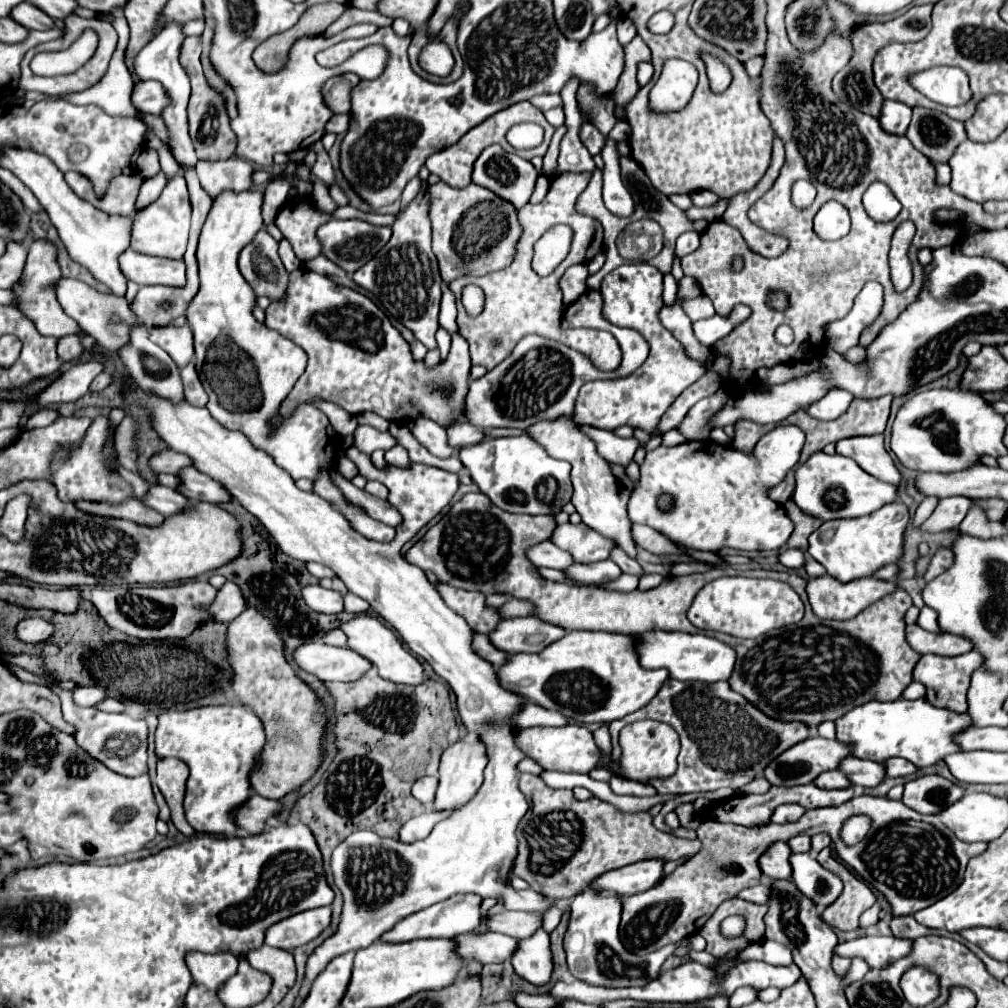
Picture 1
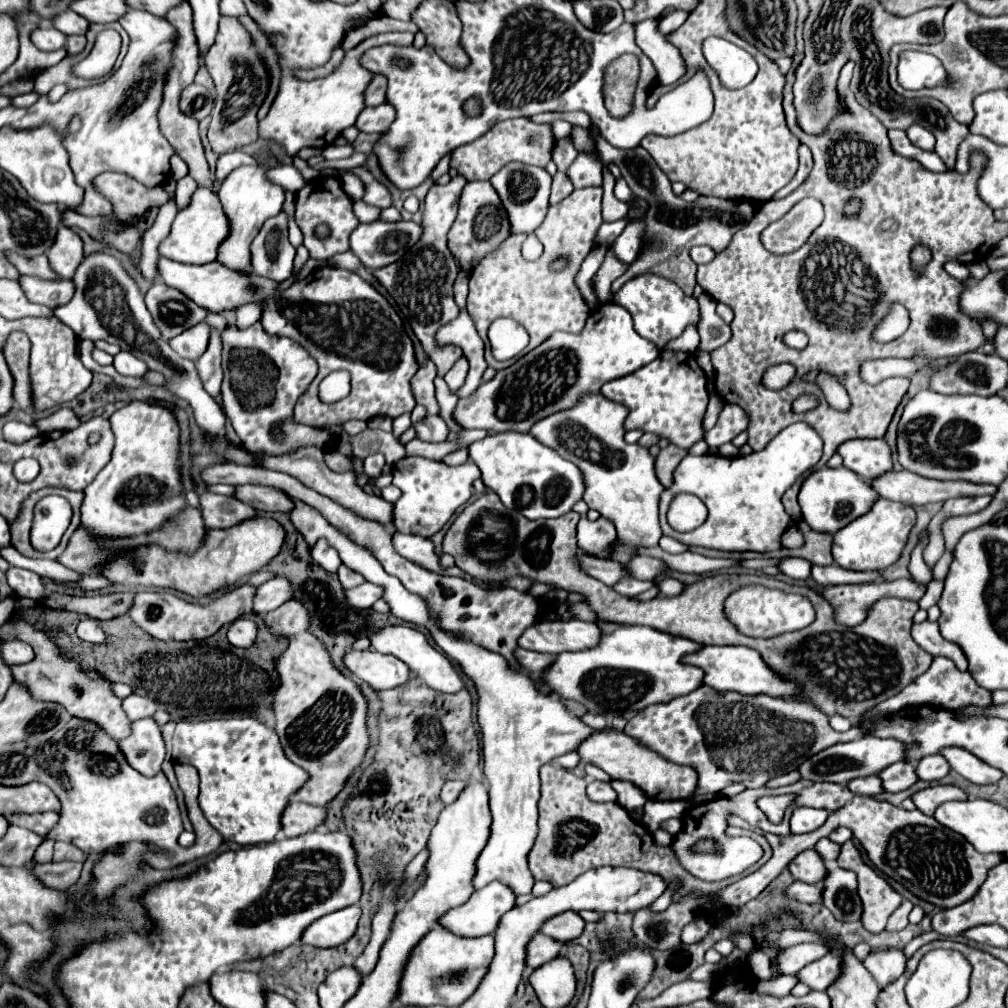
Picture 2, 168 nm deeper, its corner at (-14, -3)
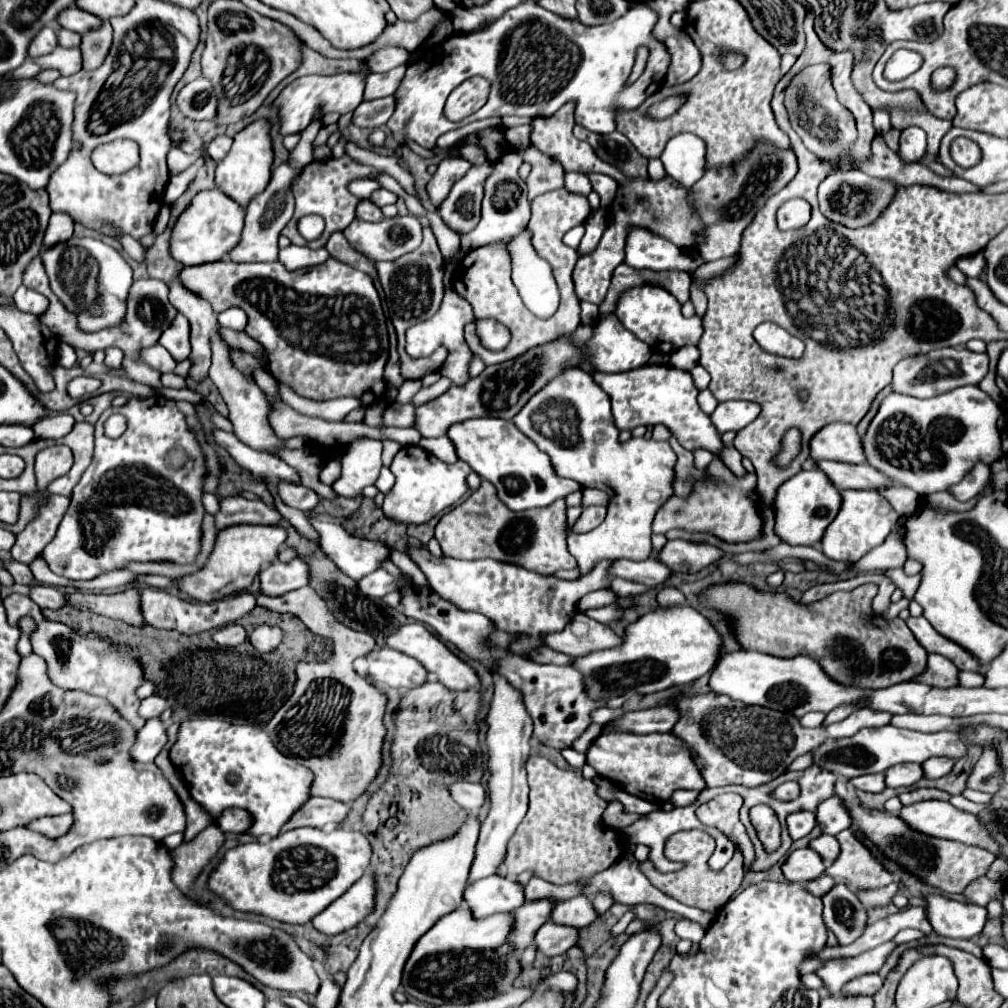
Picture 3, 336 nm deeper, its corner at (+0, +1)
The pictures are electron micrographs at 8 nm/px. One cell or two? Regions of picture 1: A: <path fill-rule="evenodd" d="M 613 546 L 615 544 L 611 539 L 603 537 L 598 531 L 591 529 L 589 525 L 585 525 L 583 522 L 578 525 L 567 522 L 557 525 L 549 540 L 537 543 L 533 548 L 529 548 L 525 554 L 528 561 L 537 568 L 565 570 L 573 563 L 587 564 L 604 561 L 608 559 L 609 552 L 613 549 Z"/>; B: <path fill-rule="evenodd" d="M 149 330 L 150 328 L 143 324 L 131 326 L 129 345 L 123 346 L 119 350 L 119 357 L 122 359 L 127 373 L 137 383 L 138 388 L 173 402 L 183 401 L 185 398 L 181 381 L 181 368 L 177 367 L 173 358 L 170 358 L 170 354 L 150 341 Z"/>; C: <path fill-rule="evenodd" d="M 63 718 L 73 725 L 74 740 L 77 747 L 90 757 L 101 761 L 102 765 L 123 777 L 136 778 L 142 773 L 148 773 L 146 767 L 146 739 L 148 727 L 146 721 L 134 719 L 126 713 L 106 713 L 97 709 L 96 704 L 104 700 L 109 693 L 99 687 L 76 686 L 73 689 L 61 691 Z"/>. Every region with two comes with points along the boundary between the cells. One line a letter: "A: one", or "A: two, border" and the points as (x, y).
A: two, border (548, 540), (565, 550), (573, 562)
B: one
C: two, border (69, 691), (70, 697), (75, 704), (94, 706)

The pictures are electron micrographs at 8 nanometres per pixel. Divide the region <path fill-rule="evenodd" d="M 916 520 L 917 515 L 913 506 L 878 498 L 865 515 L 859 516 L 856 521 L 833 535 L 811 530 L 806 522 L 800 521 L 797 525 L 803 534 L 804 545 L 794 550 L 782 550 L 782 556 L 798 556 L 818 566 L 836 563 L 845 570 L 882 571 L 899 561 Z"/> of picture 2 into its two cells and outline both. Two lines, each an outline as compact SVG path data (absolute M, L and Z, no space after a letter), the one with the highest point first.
M878 498L865 515L833 534L831 554L834 563L845 570L882 571L899 561L917 515L913 506Z
M806 522L797 523L800 533L803 534L804 545L794 550L782 550L782 556L798 556L813 565L830 566L834 563L831 547L833 535L816 532L808 527Z

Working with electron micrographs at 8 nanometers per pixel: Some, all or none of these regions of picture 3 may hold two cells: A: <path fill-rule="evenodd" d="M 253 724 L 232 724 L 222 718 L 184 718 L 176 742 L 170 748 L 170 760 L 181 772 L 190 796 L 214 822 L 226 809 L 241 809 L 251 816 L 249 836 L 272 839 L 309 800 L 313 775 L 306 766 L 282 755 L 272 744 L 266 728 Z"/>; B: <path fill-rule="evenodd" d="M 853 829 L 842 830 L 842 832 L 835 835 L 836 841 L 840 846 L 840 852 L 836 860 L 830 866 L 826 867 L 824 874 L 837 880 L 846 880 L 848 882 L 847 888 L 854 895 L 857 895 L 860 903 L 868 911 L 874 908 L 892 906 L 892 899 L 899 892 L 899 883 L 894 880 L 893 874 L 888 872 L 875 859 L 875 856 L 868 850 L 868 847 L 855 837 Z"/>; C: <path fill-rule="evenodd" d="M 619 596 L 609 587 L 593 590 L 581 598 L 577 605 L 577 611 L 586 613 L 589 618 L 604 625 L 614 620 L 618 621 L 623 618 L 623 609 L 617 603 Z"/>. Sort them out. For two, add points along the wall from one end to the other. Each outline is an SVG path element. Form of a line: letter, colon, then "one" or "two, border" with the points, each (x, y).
A: one
B: two, border (893, 881), (878, 888), (860, 890), (856, 894)
C: two, border (616, 603), (589, 608), (585, 612)

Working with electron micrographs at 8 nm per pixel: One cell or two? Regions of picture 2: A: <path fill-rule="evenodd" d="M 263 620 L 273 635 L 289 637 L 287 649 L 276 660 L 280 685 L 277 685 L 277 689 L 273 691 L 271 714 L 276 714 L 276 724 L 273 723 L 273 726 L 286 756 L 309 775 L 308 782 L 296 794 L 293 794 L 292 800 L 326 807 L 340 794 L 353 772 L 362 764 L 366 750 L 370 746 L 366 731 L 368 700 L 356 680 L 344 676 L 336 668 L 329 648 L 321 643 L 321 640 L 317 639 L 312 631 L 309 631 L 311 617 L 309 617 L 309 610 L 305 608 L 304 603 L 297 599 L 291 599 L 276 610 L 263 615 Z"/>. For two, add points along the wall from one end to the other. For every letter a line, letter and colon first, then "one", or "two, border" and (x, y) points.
A: one

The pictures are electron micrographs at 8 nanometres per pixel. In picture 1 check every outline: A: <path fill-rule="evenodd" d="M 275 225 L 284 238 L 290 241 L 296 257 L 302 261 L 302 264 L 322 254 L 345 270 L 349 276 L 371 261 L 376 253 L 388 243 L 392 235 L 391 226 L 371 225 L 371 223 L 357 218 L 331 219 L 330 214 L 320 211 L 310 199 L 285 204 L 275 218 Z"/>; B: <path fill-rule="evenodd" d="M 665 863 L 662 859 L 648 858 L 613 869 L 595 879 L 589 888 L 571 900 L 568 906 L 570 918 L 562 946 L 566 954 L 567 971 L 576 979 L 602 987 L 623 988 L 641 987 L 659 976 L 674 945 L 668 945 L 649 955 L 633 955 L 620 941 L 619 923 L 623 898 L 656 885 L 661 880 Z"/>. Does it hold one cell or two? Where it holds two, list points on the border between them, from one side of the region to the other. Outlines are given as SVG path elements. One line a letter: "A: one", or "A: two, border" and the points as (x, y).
A: two, border (331, 219), (327, 220), (316, 230), (321, 253)
B: two, border (589, 888), (604, 892), (613, 891), (622, 898)

